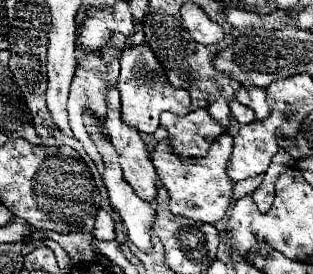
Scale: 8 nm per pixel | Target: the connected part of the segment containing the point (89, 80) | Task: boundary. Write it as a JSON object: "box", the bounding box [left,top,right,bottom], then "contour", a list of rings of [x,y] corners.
{"box":[69,35,127,173],"contour":[[[117,35],[111,39],[111,47],[107,49],[101,49],[97,53],[83,53],[79,51],[79,39],[77,39],[77,73],[75,73],[75,79],[71,83],[71,91],[69,91],[69,125],[71,125],[71,131],[73,135],[81,141],[81,145],[85,147],[87,155],[95,161],[99,173],[103,173],[103,159],[95,147],[95,143],[91,141],[89,133],[85,131],[85,125],[83,125],[83,119],[81,119],[81,113],[85,109],[91,109],[99,119],[105,117],[105,105],[107,105],[107,85],[115,85],[117,83],[117,77],[119,77],[119,59],[121,59],[121,53],[123,53],[123,47],[127,45],[127,37],[123,35]]]}

